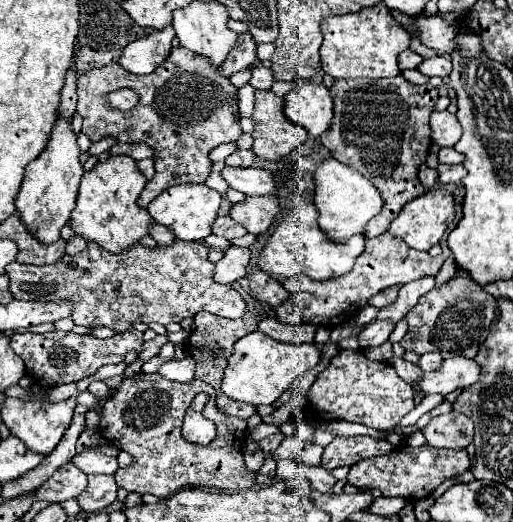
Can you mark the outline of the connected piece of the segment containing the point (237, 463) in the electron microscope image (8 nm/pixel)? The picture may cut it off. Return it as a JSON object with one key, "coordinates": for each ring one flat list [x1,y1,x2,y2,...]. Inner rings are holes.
{"coordinates":[[138,372,134,378,120,382,118,392,106,400,100,434,116,448,134,456,134,466,116,472,116,484,128,492,148,492,160,498,170,496,182,486,208,486,218,490,248,490,256,484,256,472,248,472,244,466,242,448,246,442,246,420,228,416,216,408,216,390,192,380,188,384,172,382,160,374],[198,392,206,392,210,402,204,414,216,424,216,438,208,446,190,444,180,436,184,412]]}

